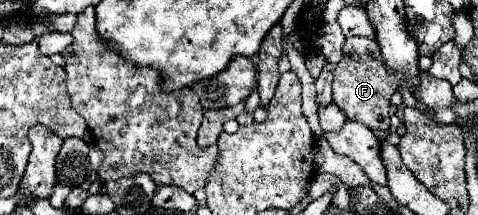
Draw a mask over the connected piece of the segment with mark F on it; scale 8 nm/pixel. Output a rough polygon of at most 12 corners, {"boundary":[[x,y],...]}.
{"boundary":[[346,38],[334,104],[370,130],[388,130],[398,80],[380,48]]}

